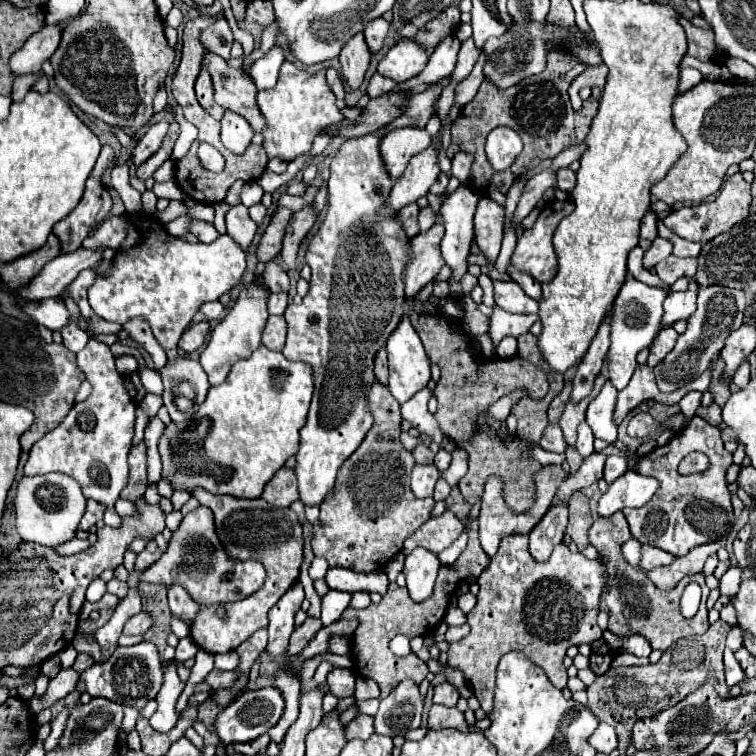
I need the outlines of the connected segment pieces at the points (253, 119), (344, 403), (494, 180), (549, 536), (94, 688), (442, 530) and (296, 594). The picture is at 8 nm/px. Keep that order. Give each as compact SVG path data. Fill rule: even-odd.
M206 54L202 60L202 68L210 72L212 84L214 84L214 100L240 116L244 116L252 130L260 134L266 128L266 122L262 120L262 112L256 104L258 90L254 88L254 82L250 76L242 70L230 68L228 62L216 54Z
M378 134L354 138L354 140L346 140L340 146L338 154L334 156L334 160L330 164L330 180L328 180L328 212L326 212L326 218L324 218L320 230L312 236L312 240L308 244L308 252L306 252L306 264L312 270L310 288L308 288L308 294L304 296L302 304L288 308L286 314L284 314L284 318L288 322L288 338L286 338L286 346L282 348L282 354L290 360L310 364L312 374L314 374L314 398L312 398L312 406L310 406L310 412L308 412L308 422L300 430L300 450L296 452L296 468L294 468L294 472L298 476L300 500L304 504L320 504L324 500L324 496L334 486L338 468L362 444L366 432L370 430L372 414L368 410L368 390L370 390L370 382L374 382L374 354L378 354L378 350L382 350L386 346L386 338L396 330L396 326L402 320L402 314L408 306L408 298L406 298L404 282L402 282L402 266L406 266L406 262L410 262L410 242L406 242L406 238L402 238L402 226L398 226L398 214L394 214L394 218L378 218L378 210L386 204L386 198L390 196L390 190L392 190L392 184L394 184L392 178L386 174L386 166L382 162L378 146L380 146Z
M552 50L548 54L548 66L542 74L530 76L512 88L498 90L492 82L488 80L482 82L476 98L462 110L460 118L452 122L452 140L460 142L462 152L472 152L476 158L472 164L470 182L478 186L480 192L486 194L490 190L500 190L502 194L506 194L512 182L520 176L520 172L528 166L530 160L554 158L562 150L582 144L582 140L590 130L592 118L598 110L598 100L590 98L584 102L584 106L578 112L574 112L568 98L568 86L584 70L586 68L582 66L582 62L578 62L578 58L574 58L572 54L562 54L562 50ZM496 126L510 126L520 134L524 142L522 154L516 158L516 162L508 170L502 170L502 172L492 170L484 152L486 136Z
M560 504L546 512L546 518L530 530L530 554L538 562L546 562L556 544L562 542L568 526L568 506Z
M142 640L140 644L128 648L116 648L106 662L92 664L88 670L84 670L80 674L80 680L84 682L86 692L90 696L100 696L118 702L122 706L134 706L136 710L142 710L146 702L156 698L156 694L160 692L160 686L164 682L164 672L154 642Z
M446 510L444 514L440 514L436 518L430 518L410 538L406 538L402 554L410 554L418 546L422 546L422 548L426 548L426 550L430 550L434 554L440 554L462 532L464 532L464 522L458 520L452 510Z
M294 582L290 590L276 602L276 606L268 612L268 646L266 652L276 656L286 656L288 640L294 630L294 616L300 610L300 604L304 600L304 588L300 582Z

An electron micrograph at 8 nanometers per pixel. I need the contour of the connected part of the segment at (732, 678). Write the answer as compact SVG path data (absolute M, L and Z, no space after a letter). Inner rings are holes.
M730 648L724 650L724 670L726 670L726 682L728 686L734 686L734 684L740 684L744 680L744 670L740 668L740 664L736 662L734 658L734 652Z

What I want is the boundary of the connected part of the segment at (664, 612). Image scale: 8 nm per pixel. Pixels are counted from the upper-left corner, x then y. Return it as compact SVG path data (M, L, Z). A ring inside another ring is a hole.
M616 512L608 518L598 518L594 520L590 532L588 532L588 542L600 550L600 556L598 560L604 564L606 568L606 590L602 592L602 608L608 612L610 616L610 624L608 624L608 630L616 636L630 636L630 634L640 634L644 636L654 650L666 650L670 648L670 644L674 644L676 640L680 638L686 638L686 636L700 636L708 630L708 610L706 610L706 598L708 598L708 586L704 584L704 572L698 572L698 574L692 574L692 576L686 576L684 580L680 580L676 584L676 588L664 592L664 590L658 590L648 578L646 578L646 572L642 568L636 568L636 566L630 566L620 548L626 540L630 540L630 530L628 530L628 522L624 518L622 512ZM688 582L698 582L702 586L702 604L700 604L700 612L692 618L692 620L686 620L682 618L680 614L680 608L678 608L678 602L680 602L680 596L682 596L682 590L686 588Z

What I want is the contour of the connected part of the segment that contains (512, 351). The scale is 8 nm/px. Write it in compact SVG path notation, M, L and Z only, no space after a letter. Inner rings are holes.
M504 338L504 340L500 342L500 346L498 346L502 360L510 360L510 358L514 358L514 356L516 356L516 348L518 348L516 340L512 342L512 338ZM512 344L514 344L514 346L512 346Z

